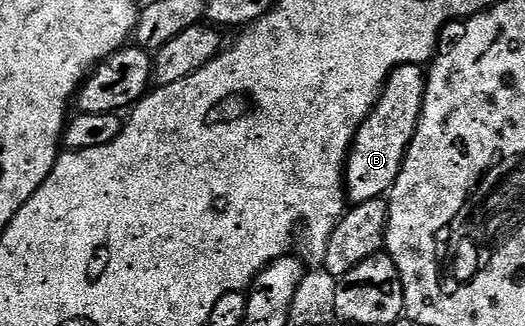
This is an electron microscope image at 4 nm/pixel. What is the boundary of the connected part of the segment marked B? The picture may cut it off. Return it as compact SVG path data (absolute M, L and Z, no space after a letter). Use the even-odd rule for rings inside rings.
M396 66L385 81L381 99L367 120L363 120L349 147L349 160L345 163L345 188L350 203L366 202L388 195L389 189L395 184L407 148L415 136L425 99L426 77L426 71L421 66Z

